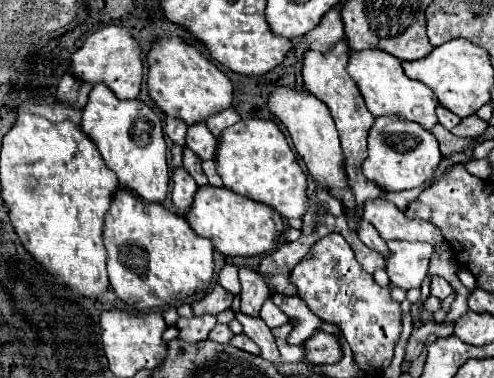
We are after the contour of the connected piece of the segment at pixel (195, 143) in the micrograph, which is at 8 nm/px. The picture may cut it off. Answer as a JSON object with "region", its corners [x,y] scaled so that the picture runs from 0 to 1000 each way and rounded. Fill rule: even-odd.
{"region":[[[397,323],[377,349],[377,386],[393,397],[409,423],[425,423],[437,407],[437,360],[417,339],[413,323]]]}

